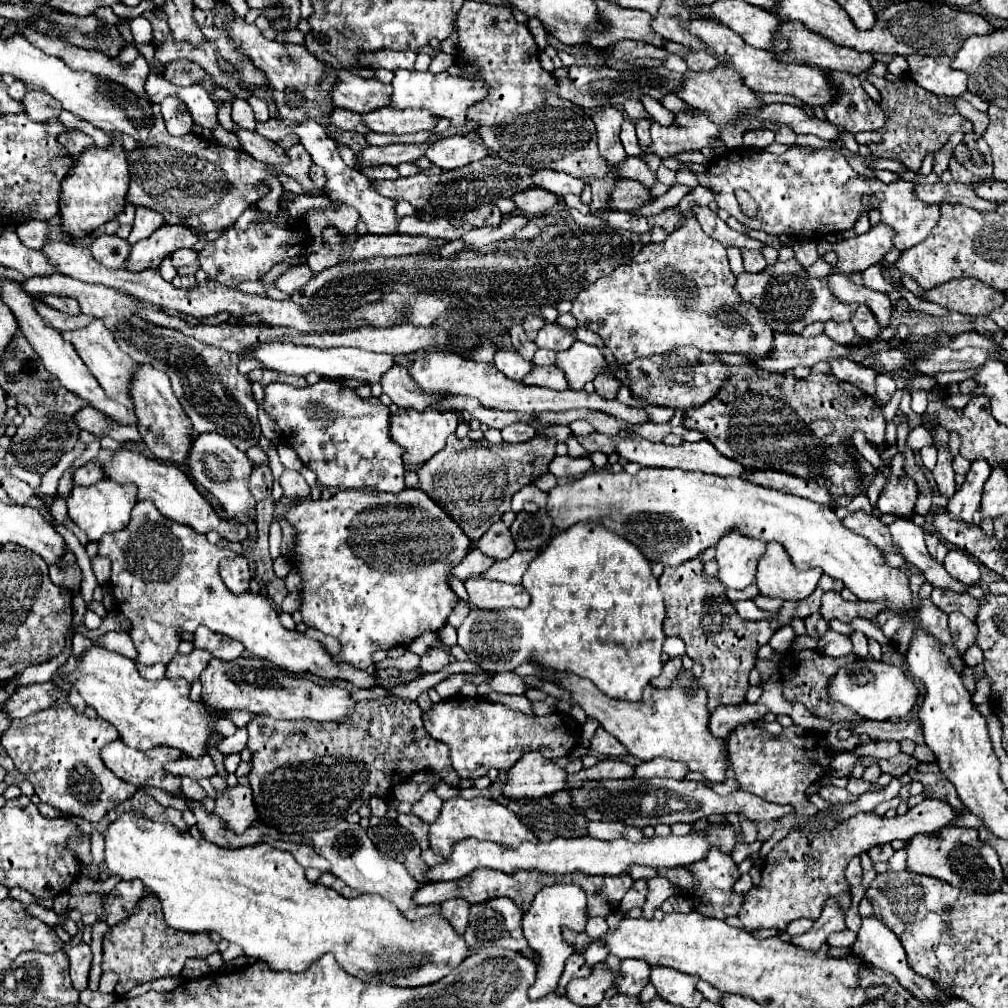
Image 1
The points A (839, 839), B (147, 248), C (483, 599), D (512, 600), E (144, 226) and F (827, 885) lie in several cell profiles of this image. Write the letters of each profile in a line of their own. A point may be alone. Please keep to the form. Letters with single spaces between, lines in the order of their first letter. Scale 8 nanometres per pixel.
A F
B
C D
E

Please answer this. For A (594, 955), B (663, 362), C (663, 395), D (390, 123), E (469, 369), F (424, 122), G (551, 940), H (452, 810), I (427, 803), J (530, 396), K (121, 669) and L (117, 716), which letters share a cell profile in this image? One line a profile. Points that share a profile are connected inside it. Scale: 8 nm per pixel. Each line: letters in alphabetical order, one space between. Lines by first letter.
A
B C
D F
E J
G
H
I
K L

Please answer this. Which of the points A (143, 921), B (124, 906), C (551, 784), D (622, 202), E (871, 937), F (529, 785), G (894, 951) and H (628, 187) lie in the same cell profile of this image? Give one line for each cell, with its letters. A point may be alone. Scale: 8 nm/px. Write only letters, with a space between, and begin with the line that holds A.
A
B
C F
D H
E G

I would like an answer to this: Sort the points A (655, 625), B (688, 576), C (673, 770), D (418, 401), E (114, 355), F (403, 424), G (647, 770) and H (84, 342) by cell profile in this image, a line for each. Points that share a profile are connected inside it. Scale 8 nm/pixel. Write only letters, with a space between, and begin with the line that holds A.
A
B
C G
D
E H
F

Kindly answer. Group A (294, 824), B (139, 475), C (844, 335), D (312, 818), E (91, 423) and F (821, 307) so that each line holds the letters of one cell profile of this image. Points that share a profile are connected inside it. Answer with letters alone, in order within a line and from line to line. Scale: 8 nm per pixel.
A D
B
C
E
F

